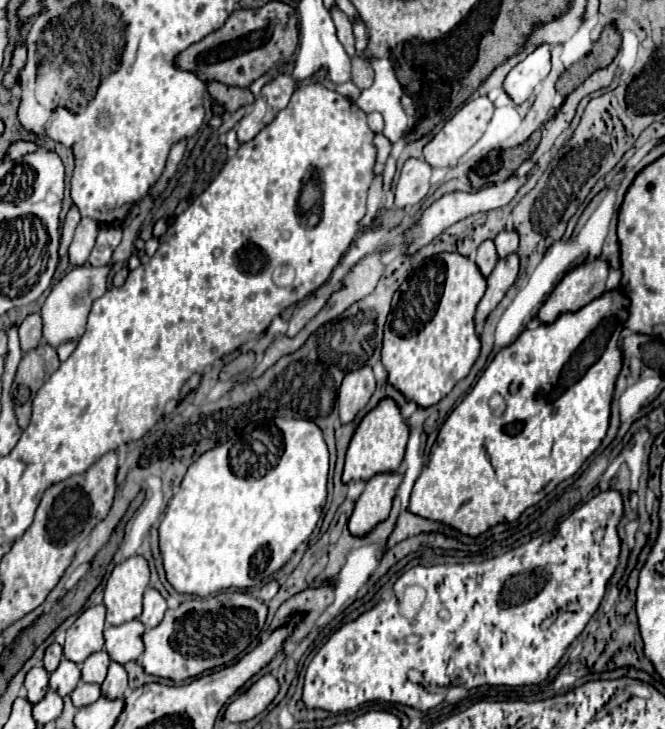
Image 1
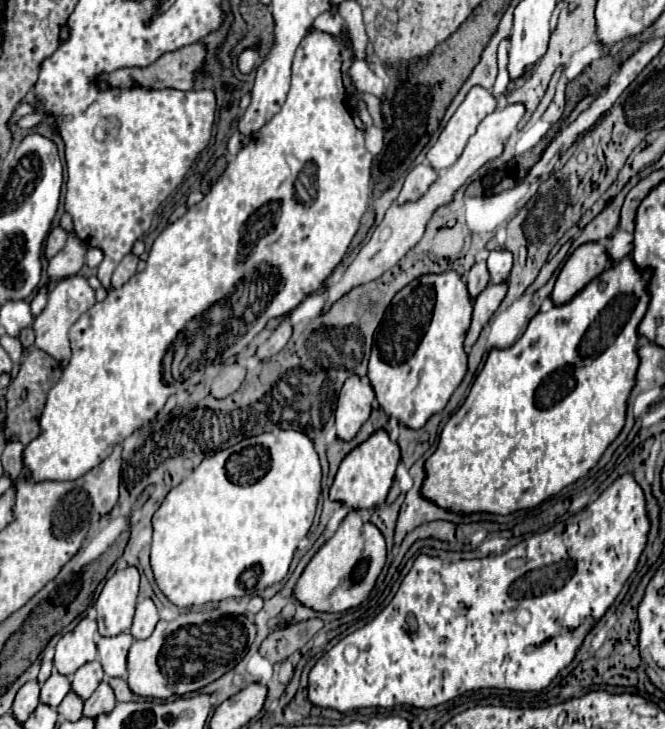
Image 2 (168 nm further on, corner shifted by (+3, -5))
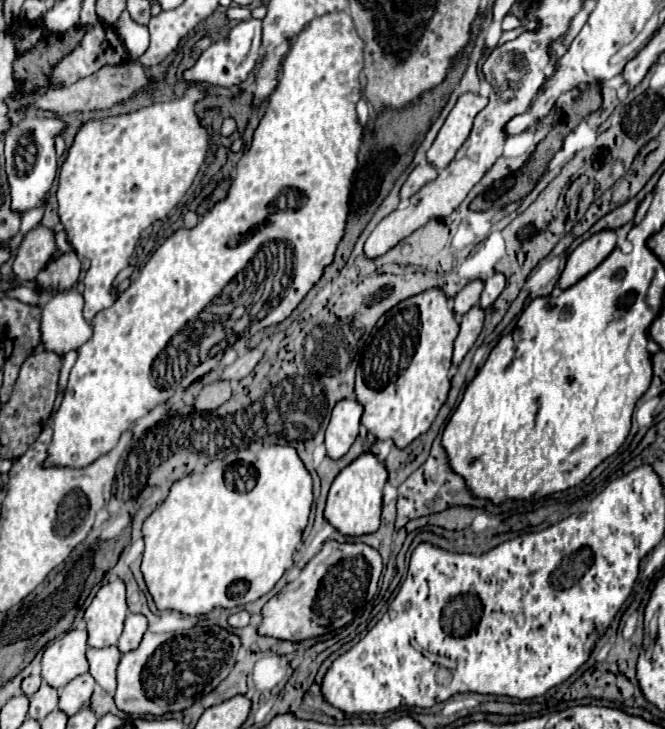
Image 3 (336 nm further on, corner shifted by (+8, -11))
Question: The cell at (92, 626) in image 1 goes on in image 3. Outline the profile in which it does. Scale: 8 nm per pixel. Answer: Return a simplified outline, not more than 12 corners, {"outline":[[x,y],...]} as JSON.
{"outline":[[84,629],[52,641],[42,679],[62,689],[88,673]]}

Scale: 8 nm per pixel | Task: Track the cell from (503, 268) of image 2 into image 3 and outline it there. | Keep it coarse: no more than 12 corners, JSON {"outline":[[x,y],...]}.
{"outline":[[494,273],[484,281],[480,307],[488,309],[502,293],[506,277]]}

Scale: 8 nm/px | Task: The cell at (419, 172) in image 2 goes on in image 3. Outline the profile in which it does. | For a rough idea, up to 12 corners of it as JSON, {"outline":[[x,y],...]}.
{"outline":[[432,165],[416,167],[400,189],[406,201],[436,179]]}

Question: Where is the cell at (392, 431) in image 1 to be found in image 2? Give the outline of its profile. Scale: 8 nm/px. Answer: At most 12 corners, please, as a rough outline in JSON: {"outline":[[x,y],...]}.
{"outline":[[383,429],[339,465],[331,501],[369,511],[393,483],[399,445]]}

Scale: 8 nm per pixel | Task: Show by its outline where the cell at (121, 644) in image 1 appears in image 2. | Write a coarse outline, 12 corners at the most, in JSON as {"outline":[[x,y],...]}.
{"outline":[[131,633],[99,637],[97,659],[105,675],[127,675]]}

